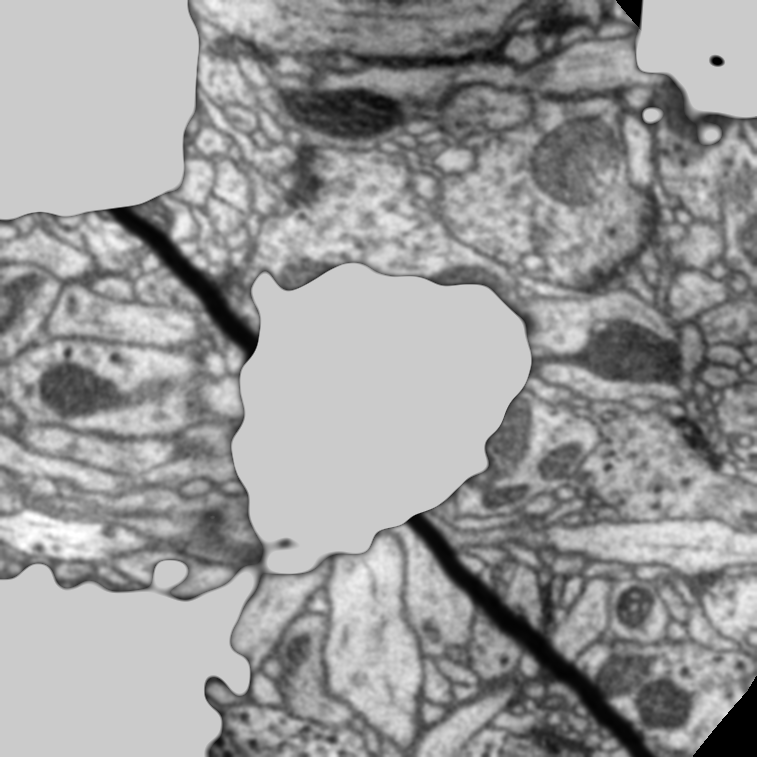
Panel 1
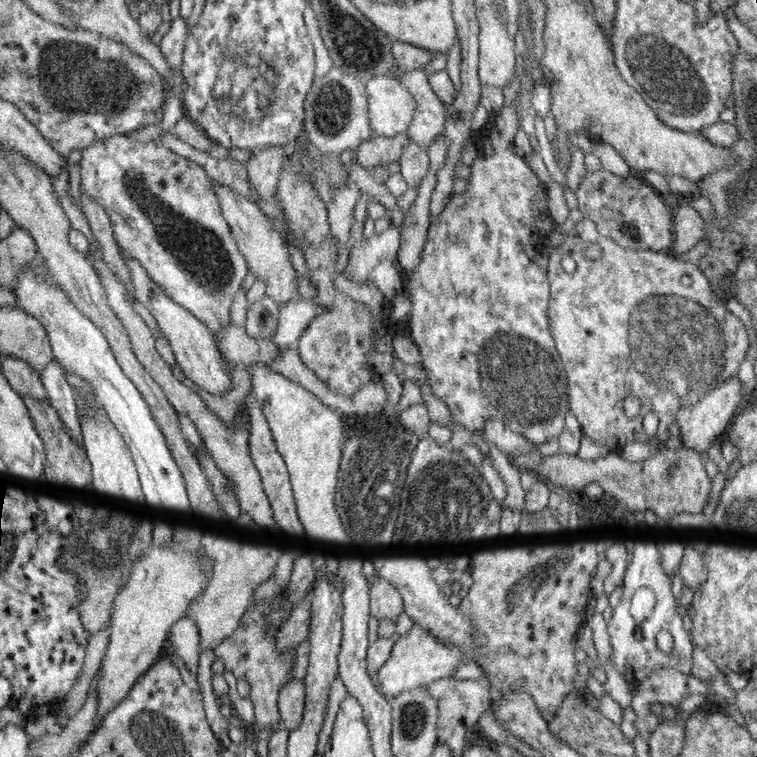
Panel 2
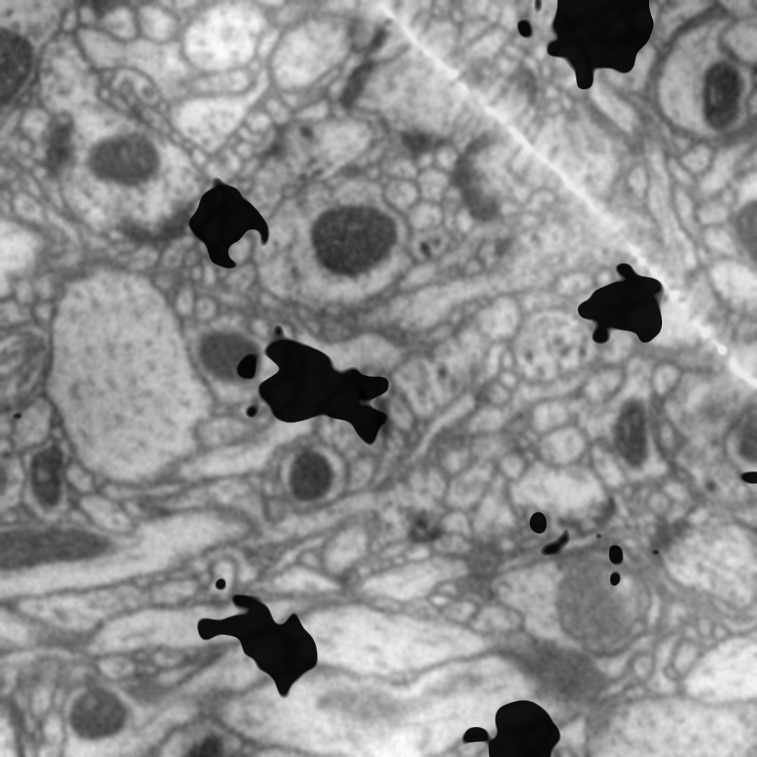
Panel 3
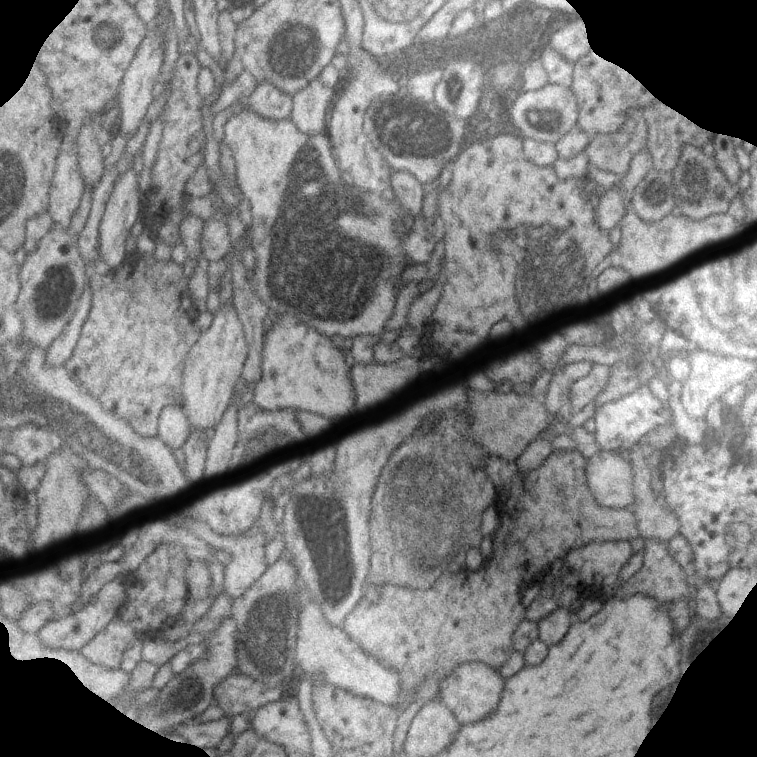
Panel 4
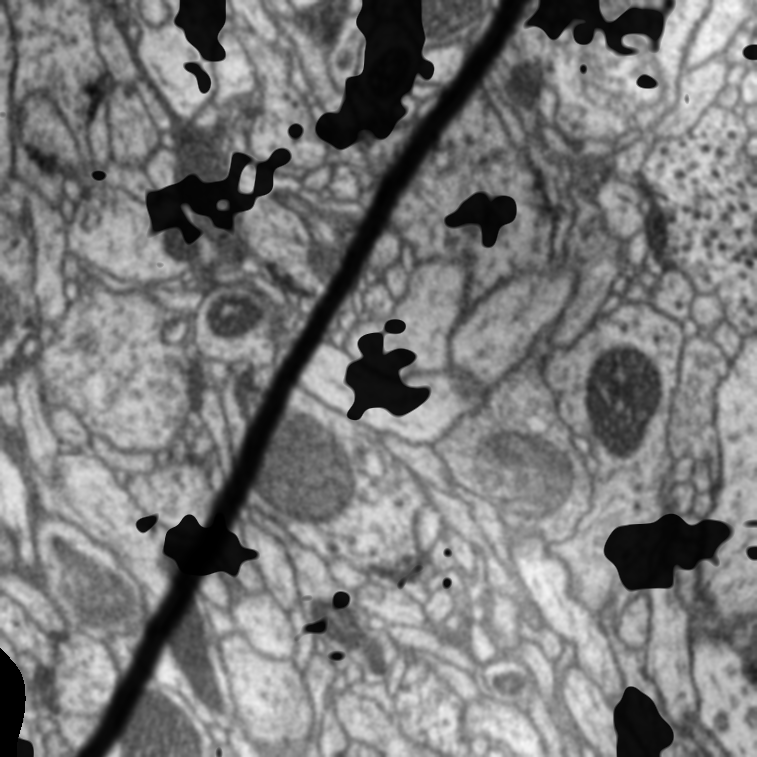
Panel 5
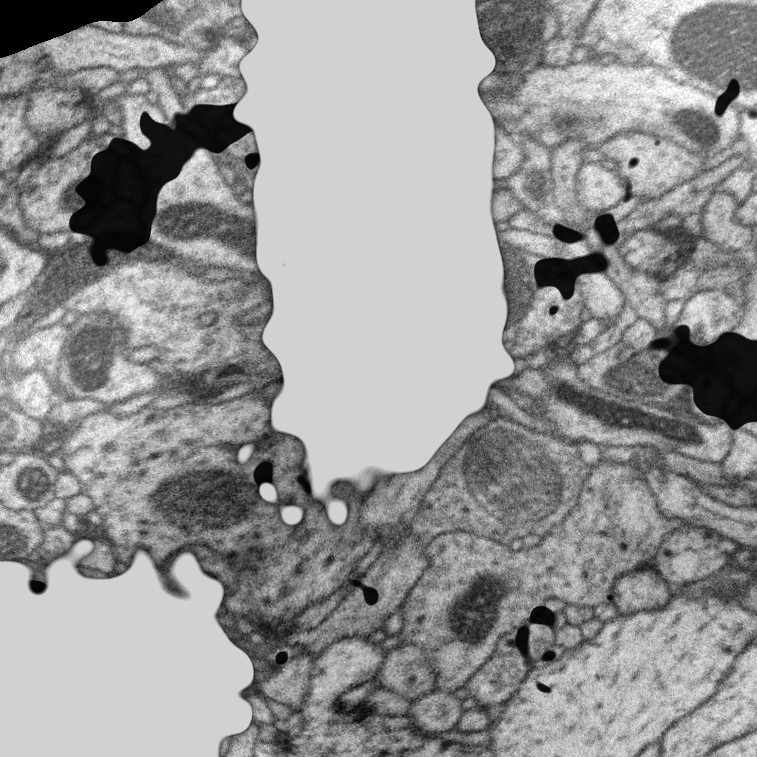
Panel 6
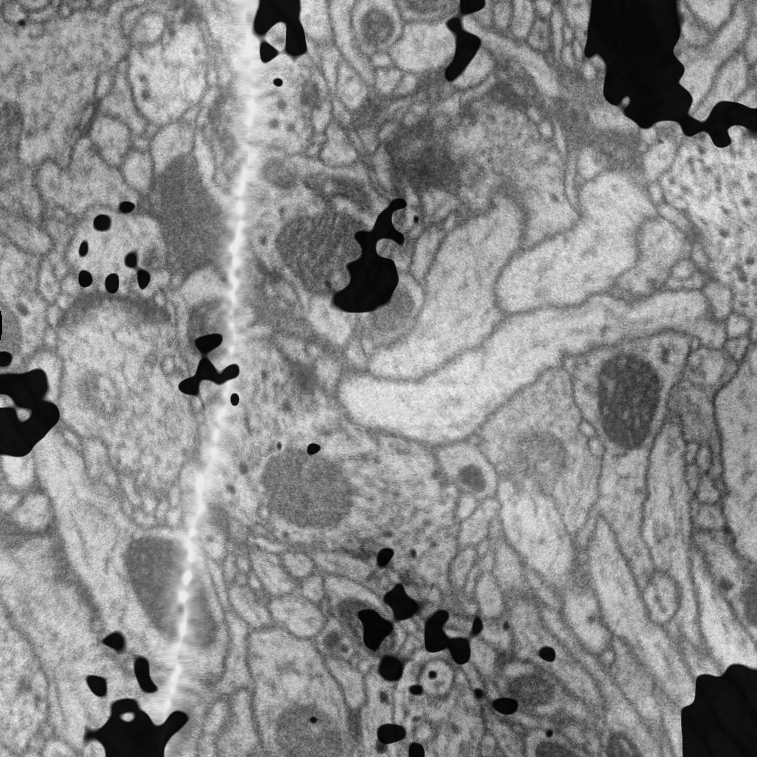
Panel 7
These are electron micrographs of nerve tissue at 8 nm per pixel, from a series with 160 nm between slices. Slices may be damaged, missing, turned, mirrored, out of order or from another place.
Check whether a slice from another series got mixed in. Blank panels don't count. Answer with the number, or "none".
3

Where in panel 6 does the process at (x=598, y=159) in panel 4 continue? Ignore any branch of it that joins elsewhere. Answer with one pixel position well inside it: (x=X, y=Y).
(x=59, y=541)

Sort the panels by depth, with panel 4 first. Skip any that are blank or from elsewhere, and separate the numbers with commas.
4, 6, 5, 7, 1, 2

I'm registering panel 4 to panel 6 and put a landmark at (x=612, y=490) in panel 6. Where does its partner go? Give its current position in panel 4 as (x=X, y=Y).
(x=401, y=632)

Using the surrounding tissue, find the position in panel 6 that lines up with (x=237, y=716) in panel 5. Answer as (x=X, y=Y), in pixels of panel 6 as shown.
(x=698, y=134)

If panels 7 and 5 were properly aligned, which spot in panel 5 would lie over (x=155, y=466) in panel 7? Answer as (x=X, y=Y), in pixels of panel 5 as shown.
(x=165, y=453)

